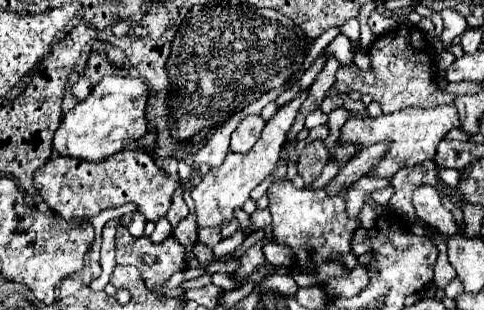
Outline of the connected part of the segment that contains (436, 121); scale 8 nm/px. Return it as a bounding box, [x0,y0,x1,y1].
[339,105,461,179]

